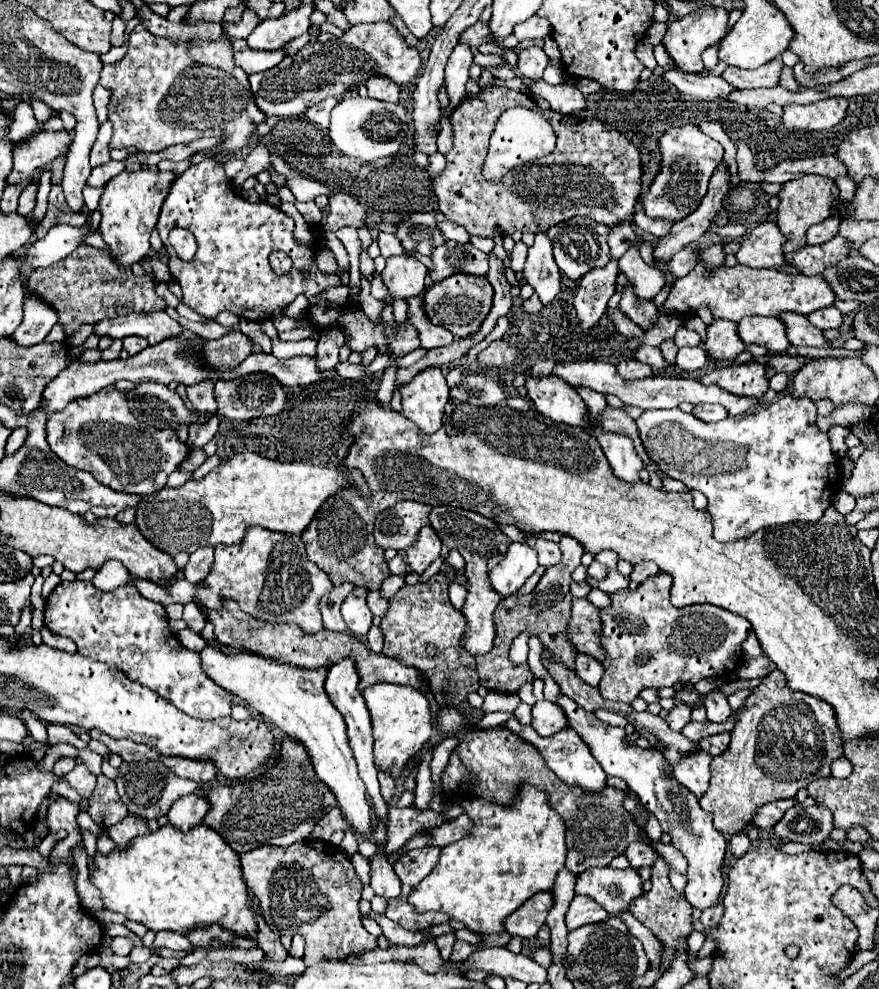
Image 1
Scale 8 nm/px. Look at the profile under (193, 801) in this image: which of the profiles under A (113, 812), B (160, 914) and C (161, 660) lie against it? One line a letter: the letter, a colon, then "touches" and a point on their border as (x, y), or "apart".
A: apart
B: touches (181, 829)
C: apart

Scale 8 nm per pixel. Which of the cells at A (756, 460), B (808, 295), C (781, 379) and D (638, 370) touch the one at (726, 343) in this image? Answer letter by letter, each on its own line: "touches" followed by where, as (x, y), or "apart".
A: apart
B: touches (726, 319)
C: apart
D: apart

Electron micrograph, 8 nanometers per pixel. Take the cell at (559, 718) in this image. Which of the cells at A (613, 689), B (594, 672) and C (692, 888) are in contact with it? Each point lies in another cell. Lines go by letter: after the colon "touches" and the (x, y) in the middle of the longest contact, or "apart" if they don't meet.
A: apart
B: apart
C: touches (562, 711)

